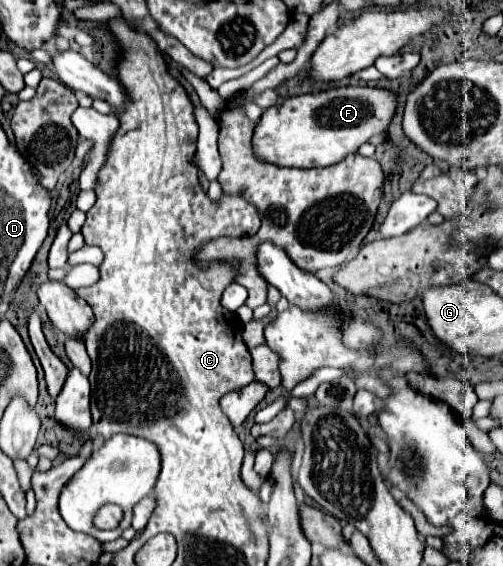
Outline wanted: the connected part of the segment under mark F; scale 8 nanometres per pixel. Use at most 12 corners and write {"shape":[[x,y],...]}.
{"shape":[[333,88],[267,108],[253,154],[331,166],[383,134],[389,90]]}

